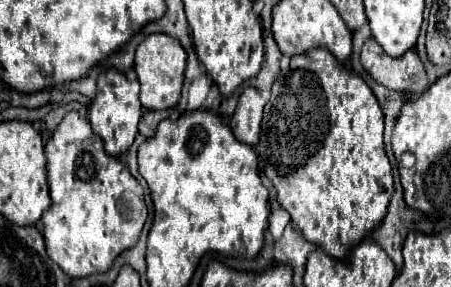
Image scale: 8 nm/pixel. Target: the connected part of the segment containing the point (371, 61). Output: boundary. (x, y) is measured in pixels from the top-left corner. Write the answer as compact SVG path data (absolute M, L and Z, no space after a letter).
M370 37L362 47L362 65L374 81L394 91L420 95L428 87L428 77L416 51L408 51L394 59Z

